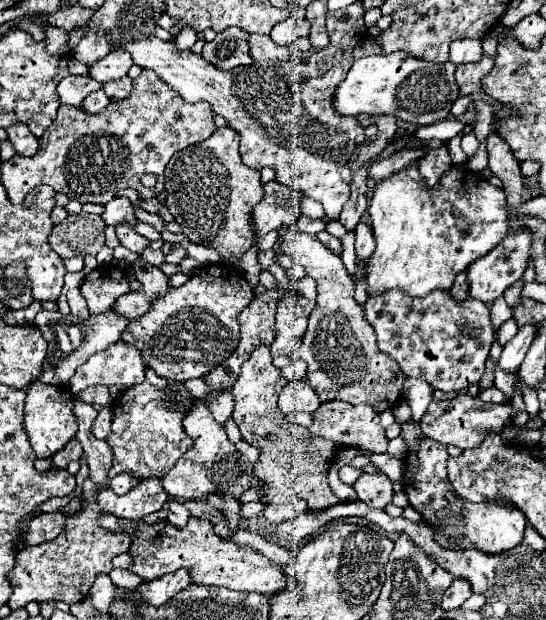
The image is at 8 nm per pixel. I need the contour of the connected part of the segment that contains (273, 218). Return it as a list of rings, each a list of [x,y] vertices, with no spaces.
[[[265,184],[265,196],[253,210],[257,236],[263,238],[269,230],[279,230],[283,224],[295,224],[301,216],[301,190],[291,190],[283,184]]]

